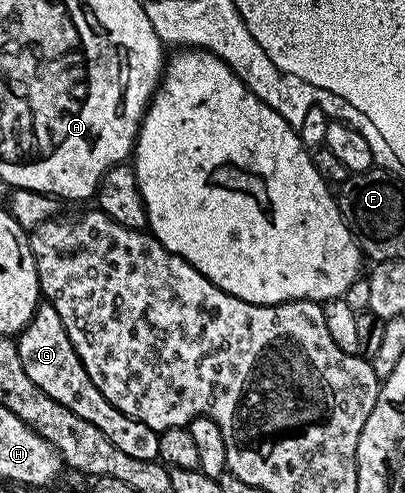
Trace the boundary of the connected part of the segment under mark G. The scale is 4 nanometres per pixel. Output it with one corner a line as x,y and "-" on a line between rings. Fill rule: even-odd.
39,302
26,328
18,332
16,342
20,353
20,365
24,365
24,373
28,373
28,377
32,377
34,384
44,389
44,393
48,393
48,397
72,409
76,417
84,417
84,421
96,425
96,429
100,429
100,433
104,433
104,437
108,437
108,441
112,441
116,449
128,453
128,457
140,457
140,461
158,459
159,432
148,429
148,425
128,417
123,411
113,407
102,396
100,389
96,389
92,377
88,377
64,329
64,321
60,321
60,313
56,313
51,303

